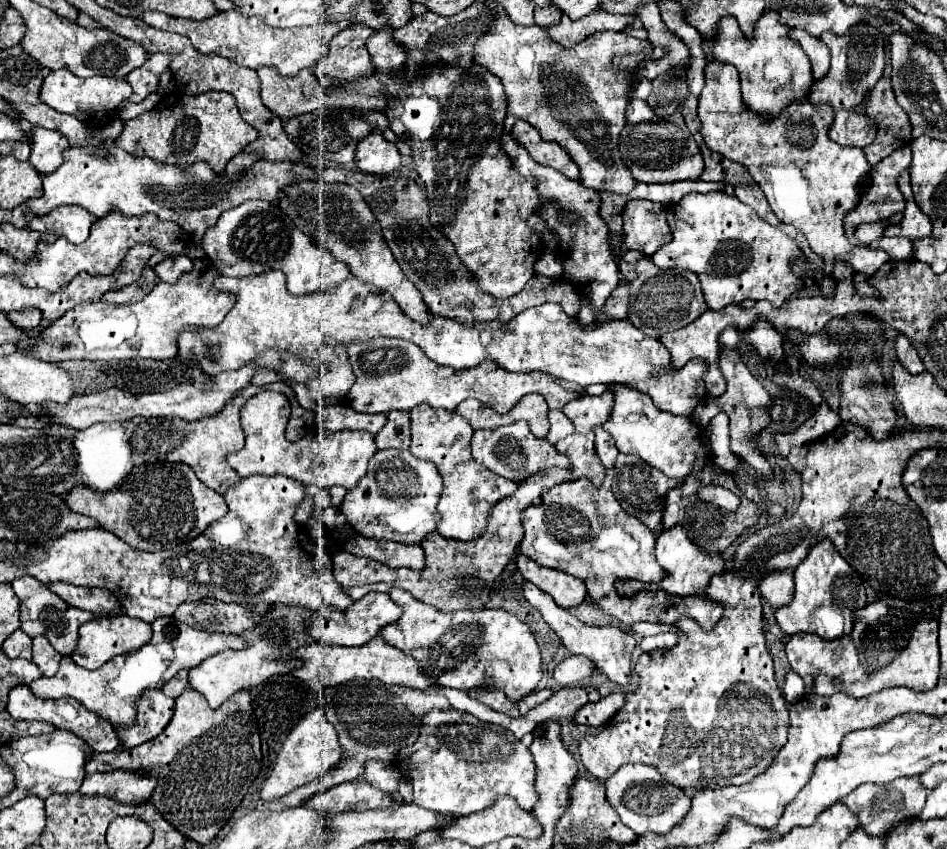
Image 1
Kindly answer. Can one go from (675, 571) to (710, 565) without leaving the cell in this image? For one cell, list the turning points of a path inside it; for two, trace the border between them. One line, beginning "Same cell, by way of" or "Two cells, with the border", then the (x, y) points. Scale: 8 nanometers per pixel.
Same cell, by way of (692, 568)

